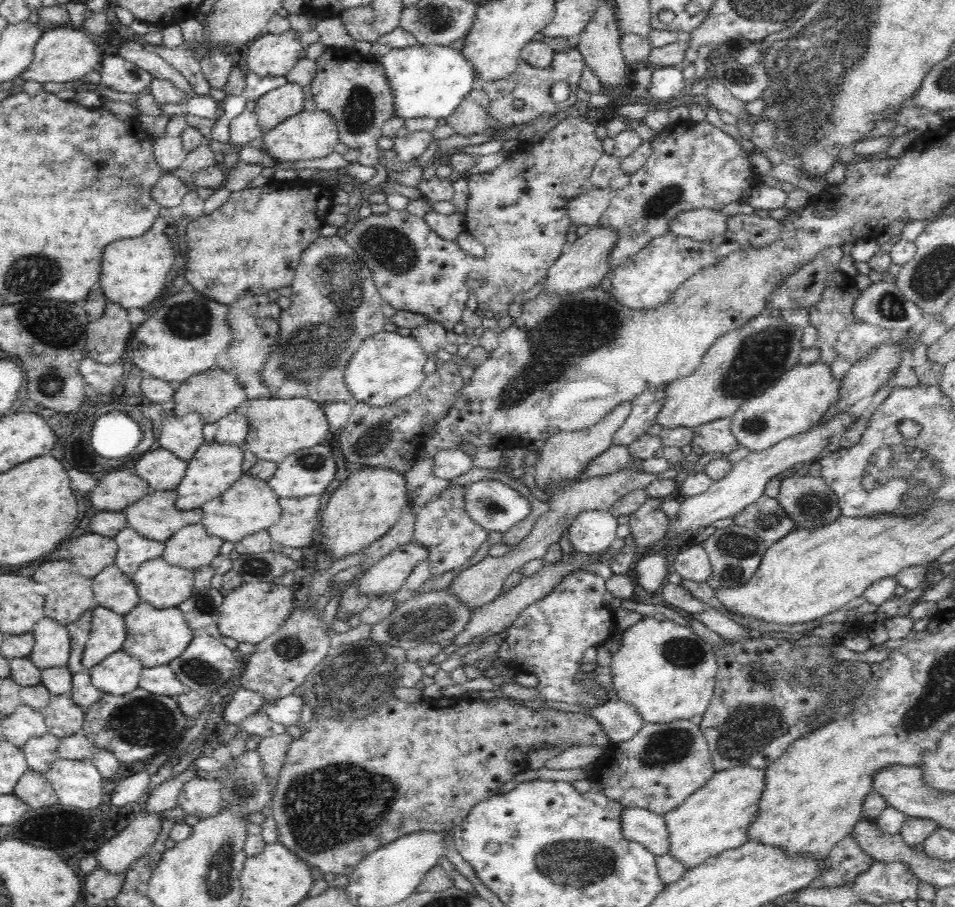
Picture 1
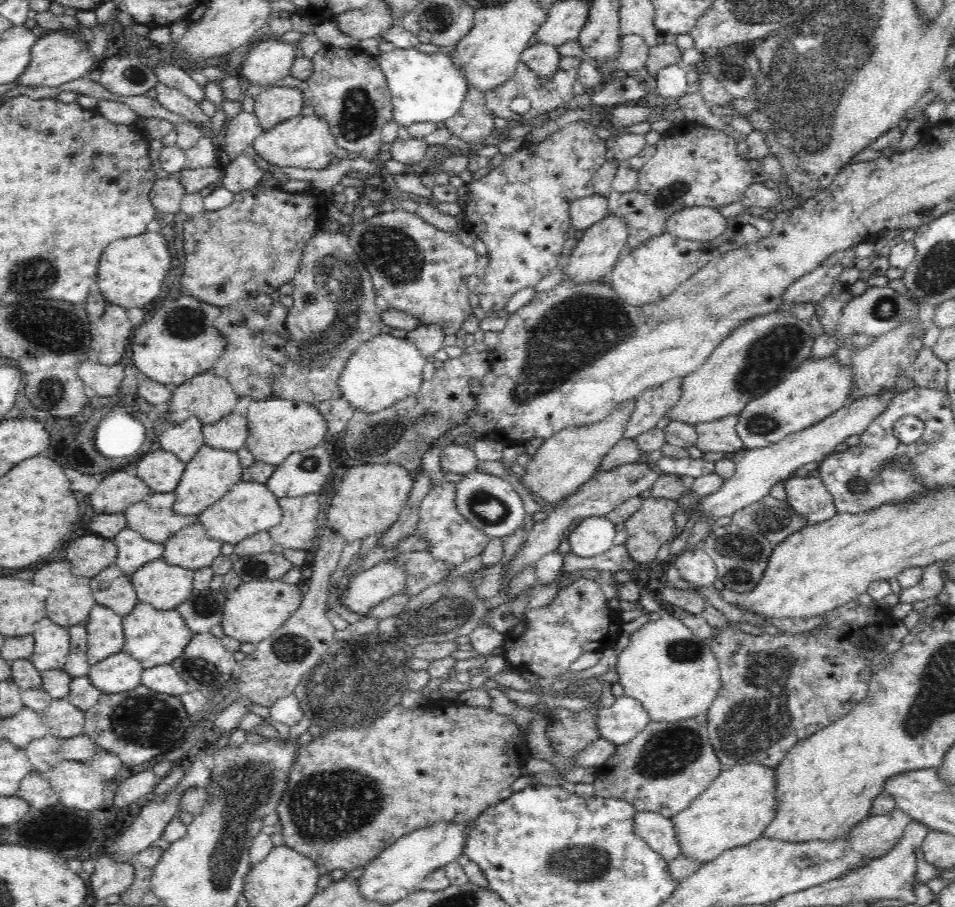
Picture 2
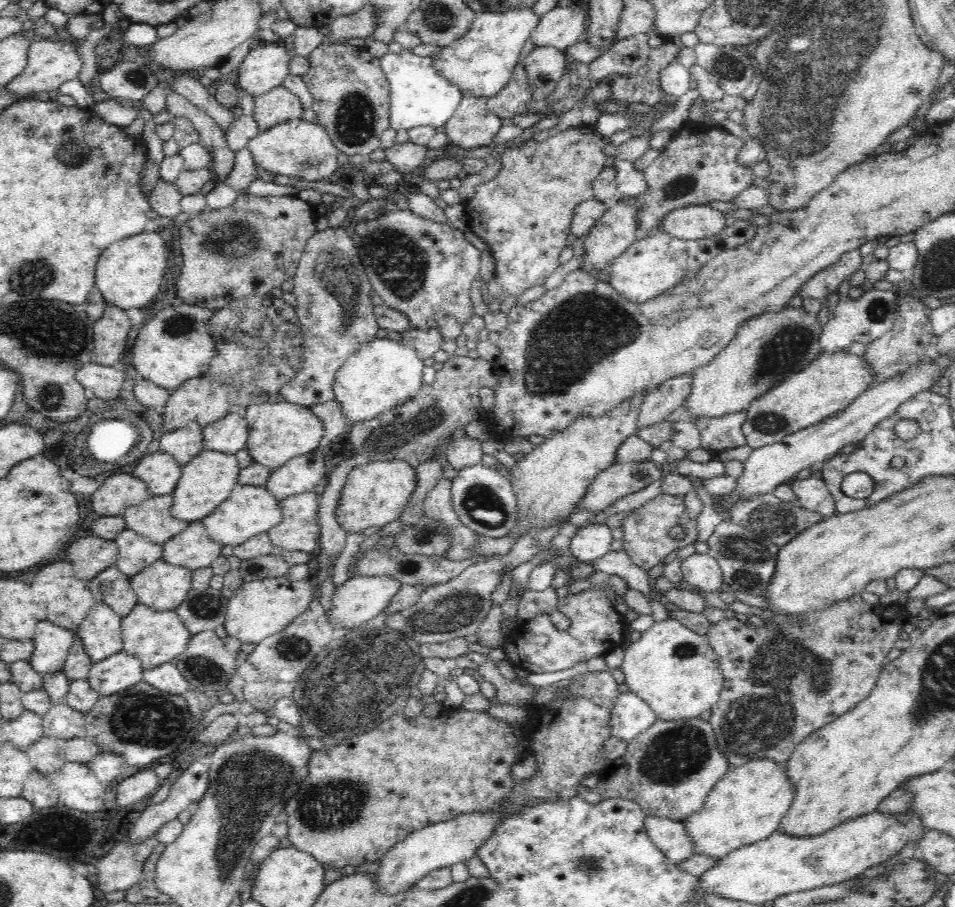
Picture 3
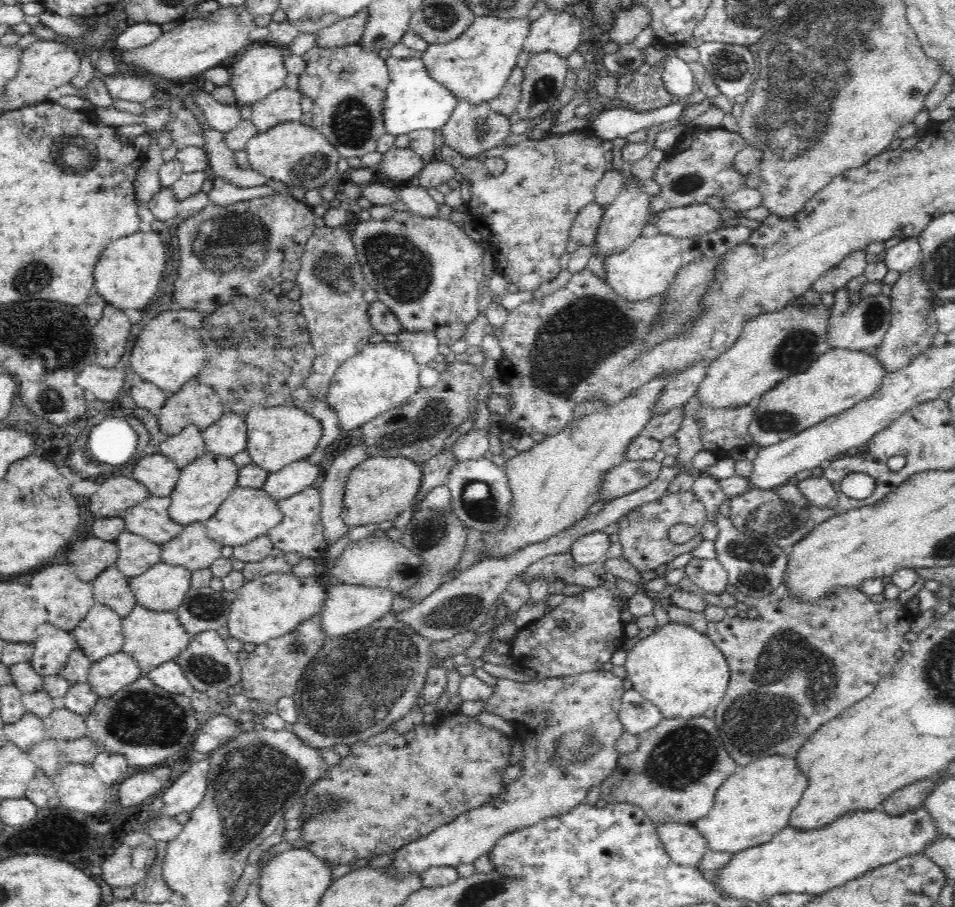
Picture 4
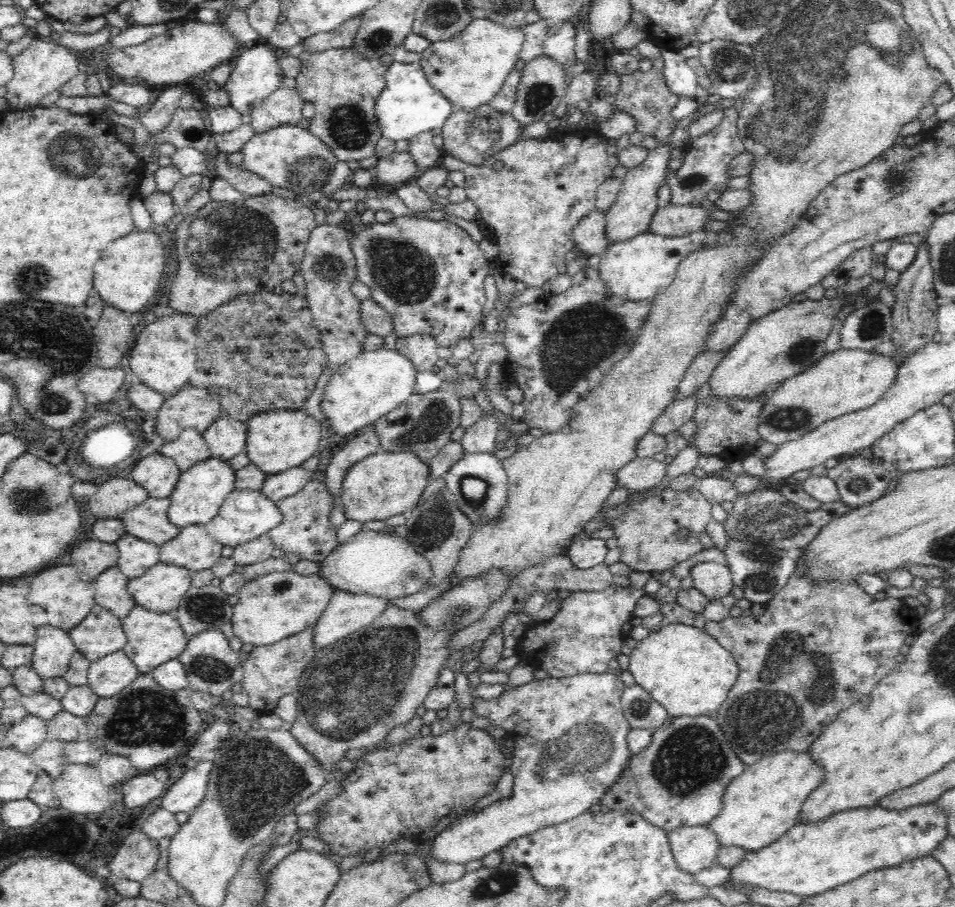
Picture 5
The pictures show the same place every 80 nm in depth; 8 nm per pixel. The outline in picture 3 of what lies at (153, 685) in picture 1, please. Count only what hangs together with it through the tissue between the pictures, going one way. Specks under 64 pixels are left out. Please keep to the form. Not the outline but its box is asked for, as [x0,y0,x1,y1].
[143,662,191,695]

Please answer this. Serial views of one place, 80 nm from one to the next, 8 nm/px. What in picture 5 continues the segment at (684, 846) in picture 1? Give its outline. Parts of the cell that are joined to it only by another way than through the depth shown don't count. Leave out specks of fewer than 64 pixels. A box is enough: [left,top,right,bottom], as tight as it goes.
[707,751,824,850]

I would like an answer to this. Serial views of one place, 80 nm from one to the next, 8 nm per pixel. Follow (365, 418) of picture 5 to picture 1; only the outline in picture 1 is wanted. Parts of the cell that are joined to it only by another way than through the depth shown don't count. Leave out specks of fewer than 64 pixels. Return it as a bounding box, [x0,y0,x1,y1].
[344,331,427,407]

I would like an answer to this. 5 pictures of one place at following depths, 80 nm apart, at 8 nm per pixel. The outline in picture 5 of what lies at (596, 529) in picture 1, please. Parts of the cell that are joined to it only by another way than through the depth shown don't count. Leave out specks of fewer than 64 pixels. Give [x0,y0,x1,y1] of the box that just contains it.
[567,537,608,569]

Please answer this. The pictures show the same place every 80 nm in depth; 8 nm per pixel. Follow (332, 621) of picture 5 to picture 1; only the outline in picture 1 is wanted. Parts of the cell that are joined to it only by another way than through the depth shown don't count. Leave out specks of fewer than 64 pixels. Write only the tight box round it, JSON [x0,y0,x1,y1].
[358,540,429,598]

